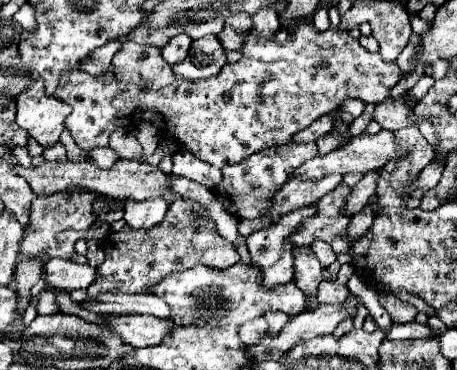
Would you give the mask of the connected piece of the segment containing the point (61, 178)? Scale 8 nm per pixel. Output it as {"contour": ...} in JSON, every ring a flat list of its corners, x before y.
{"contour":[[116,160,114,166,108,170,96,168,90,162,66,162,66,164,44,162,40,166,30,166,30,168,16,166,16,172,30,184,36,196,52,196,68,188,82,188,106,196,126,196,134,200,146,200,148,196,156,196,160,194,160,190,168,188,168,176,162,170,136,160]]}

